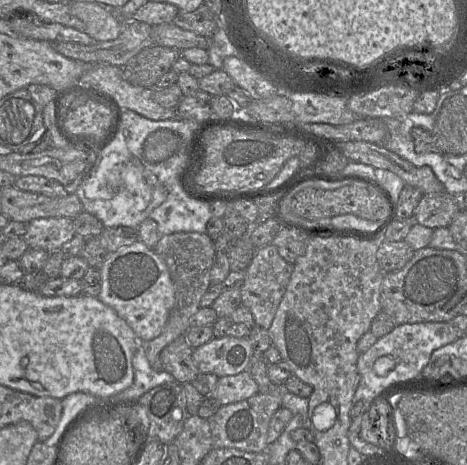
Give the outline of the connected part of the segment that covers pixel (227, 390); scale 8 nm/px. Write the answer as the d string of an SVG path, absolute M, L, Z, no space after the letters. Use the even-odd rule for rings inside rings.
M248 371L221 377L215 390L215 398L222 406L237 403L259 393L256 381Z

